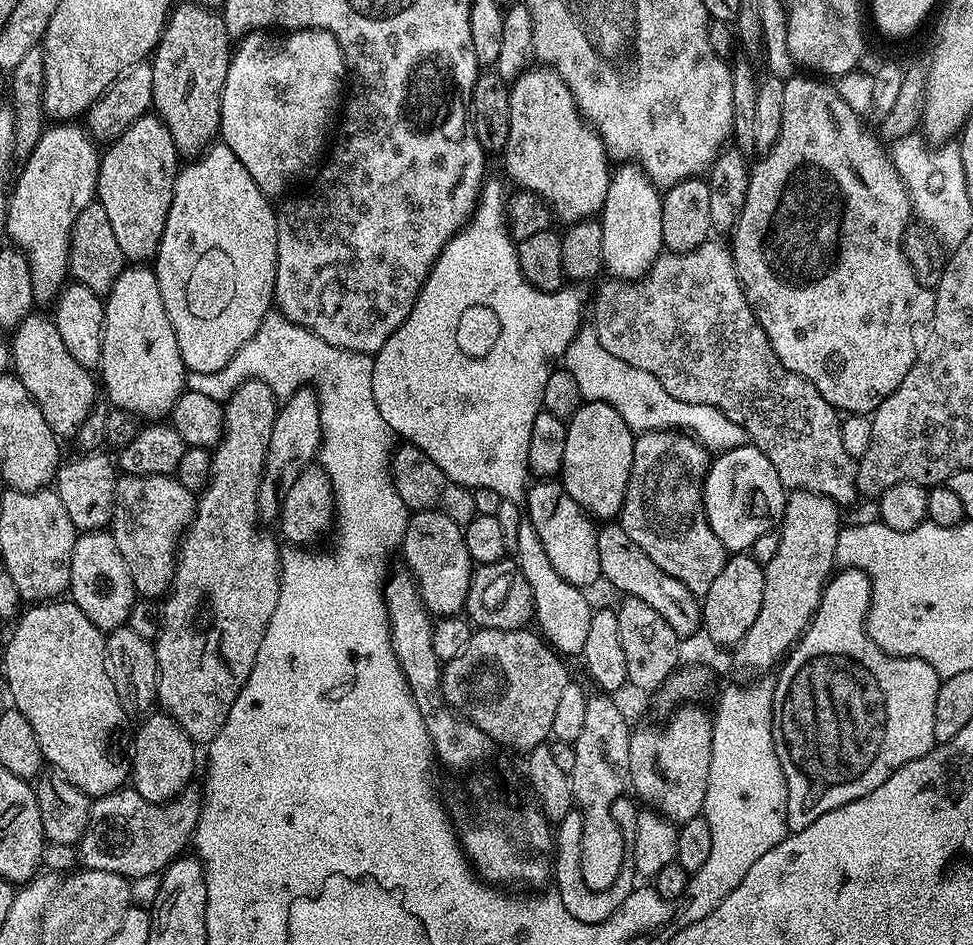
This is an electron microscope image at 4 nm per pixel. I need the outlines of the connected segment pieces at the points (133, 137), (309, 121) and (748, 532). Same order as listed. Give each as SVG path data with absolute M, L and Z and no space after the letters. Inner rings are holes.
M155 114L140 116L122 135L111 141L103 149L96 183L96 200L113 226L113 234L118 247L128 262L148 262L155 257L158 246L162 242L162 230L166 230L166 214L170 214L170 202L174 198L174 182L176 173L182 167L181 157L174 146L174 138L170 138L170 130L160 117Z
M302 28L287 34L273 34L268 30L252 32L237 44L240 45L237 48L235 45L231 53L224 79L218 136L226 147L234 150L238 162L246 166L262 194L276 198L299 172L306 171L312 163L315 165L325 151L346 88L344 55L334 37L319 28Z
M749 442L734 450L719 453L709 463L708 477L704 480L704 513L725 549L732 554L744 554L752 547L752 543L762 538L762 534L773 531L784 518L784 502L786 489L778 478L778 470L770 466L770 458L762 454L756 445Z

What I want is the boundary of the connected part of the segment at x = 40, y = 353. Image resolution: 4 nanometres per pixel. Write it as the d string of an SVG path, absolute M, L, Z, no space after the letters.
M39 314L27 316L11 333L10 347L14 374L34 398L38 410L42 410L46 426L50 426L57 438L75 437L82 422L86 422L93 408L97 407L97 377L89 369L78 366L74 358L70 358L66 346L62 346L62 337L56 329L55 319L48 317L47 320Z

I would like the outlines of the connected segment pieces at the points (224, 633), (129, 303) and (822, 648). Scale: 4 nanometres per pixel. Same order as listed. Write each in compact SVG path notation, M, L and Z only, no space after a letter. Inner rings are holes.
M247 380L231 389L224 404L224 437L212 452L212 476L199 493L196 513L178 546L176 576L162 600L160 632L154 641L158 658L156 698L159 707L164 707L161 709L182 726L193 742L211 742L222 730L234 698L238 698L240 688L250 678L250 670L254 670L258 646L262 646L266 626L278 604L281 553L276 552L270 537L256 532L260 474L277 407L278 397L261 380Z
M148 266L125 267L114 282L104 300L104 333L102 334L102 358L98 369L102 392L108 395L108 404L130 413L144 422L156 422L167 417L176 399L186 388L186 369L178 350L178 338L174 338L174 326L166 314L162 294L155 271Z
M845 567L837 571L824 585L824 593L820 604L816 607L816 613L812 616L812 623L808 625L804 635L796 641L786 659L779 665L780 677L775 677L772 690L772 733L774 734L774 750L778 754L778 762L786 778L786 790L788 791L786 818L789 833L806 830L806 826L810 826L810 822L818 822L822 814L830 814L830 810L838 810L838 806L846 806L846 802L854 802L870 794L870 790L882 786L882 782L886 782L890 774L906 766L906 762L914 762L922 758L937 745L934 738L934 702L938 702L938 690L942 677L936 673L934 666L922 662L917 656L891 656L890 653L882 651L868 637L866 621L871 597L872 587L868 576L862 570Z

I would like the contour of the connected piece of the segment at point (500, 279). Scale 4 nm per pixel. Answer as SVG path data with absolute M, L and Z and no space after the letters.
M492 182L485 183L480 193L480 203L477 204L471 220L454 238L450 238L450 242L434 262L410 314L404 319L402 326L398 326L398 330L394 330L394 334L390 334L390 338L386 338L386 342L374 354L372 393L374 402L378 406L378 414L386 418L388 427L393 433L401 441L418 446L418 450L422 450L422 454L426 454L426 458L430 458L430 462L434 462L434 466L438 466L438 470L445 472L454 482L458 482L464 488L495 490L501 500L523 505L527 501L530 487L528 470L530 430L534 430L534 418L538 418L544 406L546 378L550 378L552 369L557 367L558 361L582 326L580 311L583 310L584 304L580 301L579 290L576 289L579 287L565 286L557 292L543 292L524 278L516 257L516 244L504 226L504 201L505 197L500 196L499 190L492 185Z

